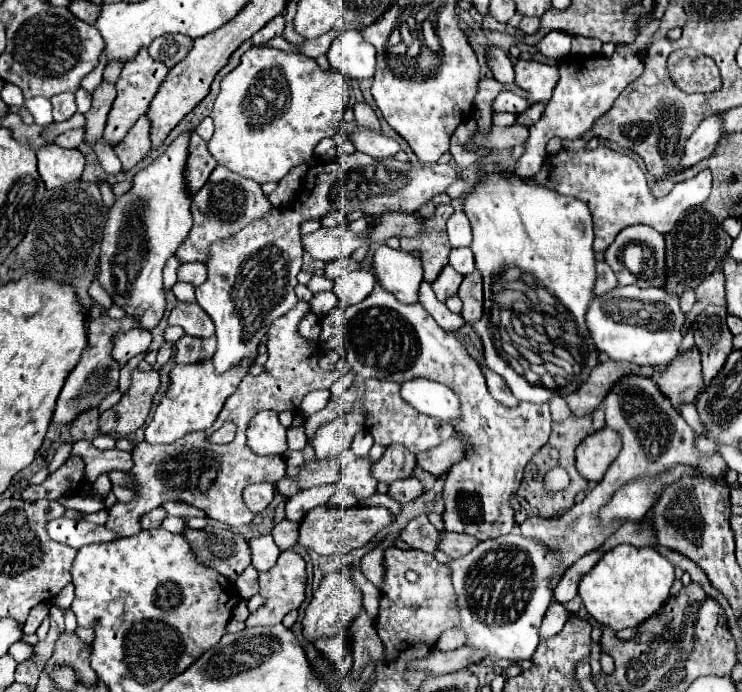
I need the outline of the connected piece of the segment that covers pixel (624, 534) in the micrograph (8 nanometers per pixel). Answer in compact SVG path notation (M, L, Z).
M628 522L628 524L622 524L602 546L600 546L600 550L604 550L604 552L608 552L608 550L612 550L614 546L618 546L618 544L632 544L632 546L654 546L656 544L656 538L654 538L654 534L652 534L652 530L650 528L646 528L646 526L642 526L640 522L638 524L632 524L632 522Z

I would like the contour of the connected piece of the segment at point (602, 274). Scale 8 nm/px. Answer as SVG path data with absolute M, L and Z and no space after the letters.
M598 262L598 264L596 264L596 272L598 272L598 280L596 280L596 296L606 294L608 290L612 290L612 288L618 286L616 276L614 276L612 268L610 268L606 262Z

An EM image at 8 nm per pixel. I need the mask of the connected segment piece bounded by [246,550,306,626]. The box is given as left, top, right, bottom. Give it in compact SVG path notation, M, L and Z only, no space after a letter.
M284 550L278 556L278 562L272 570L260 572L260 596L266 600L262 608L252 612L246 620L246 626L268 626L278 624L290 610L298 610L304 602L304 588L306 588L306 562L300 554L292 550Z

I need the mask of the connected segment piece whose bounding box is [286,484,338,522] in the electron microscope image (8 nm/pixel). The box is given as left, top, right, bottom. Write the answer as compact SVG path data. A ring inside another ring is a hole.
M338 484L316 486L316 488L308 488L308 490L298 492L296 496L288 498L288 502L286 502L286 518L300 522L304 518L304 514L308 514L308 510L328 504L336 492L338 492Z

